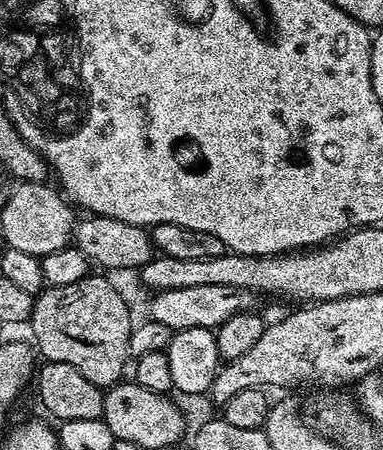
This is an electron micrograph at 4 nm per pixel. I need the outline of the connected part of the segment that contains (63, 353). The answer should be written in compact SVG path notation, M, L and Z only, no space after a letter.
M88 273L81 281L73 281L73 285L47 287L40 295L35 296L33 313L29 320L32 335L30 338L33 340L38 354L46 362L73 365L73 369L77 369L77 373L81 373L81 377L93 381L93 385L104 389L115 386L124 378L123 370L126 367L128 370L129 337L133 326L131 311L127 308L122 293L106 277L108 278L103 273Z

